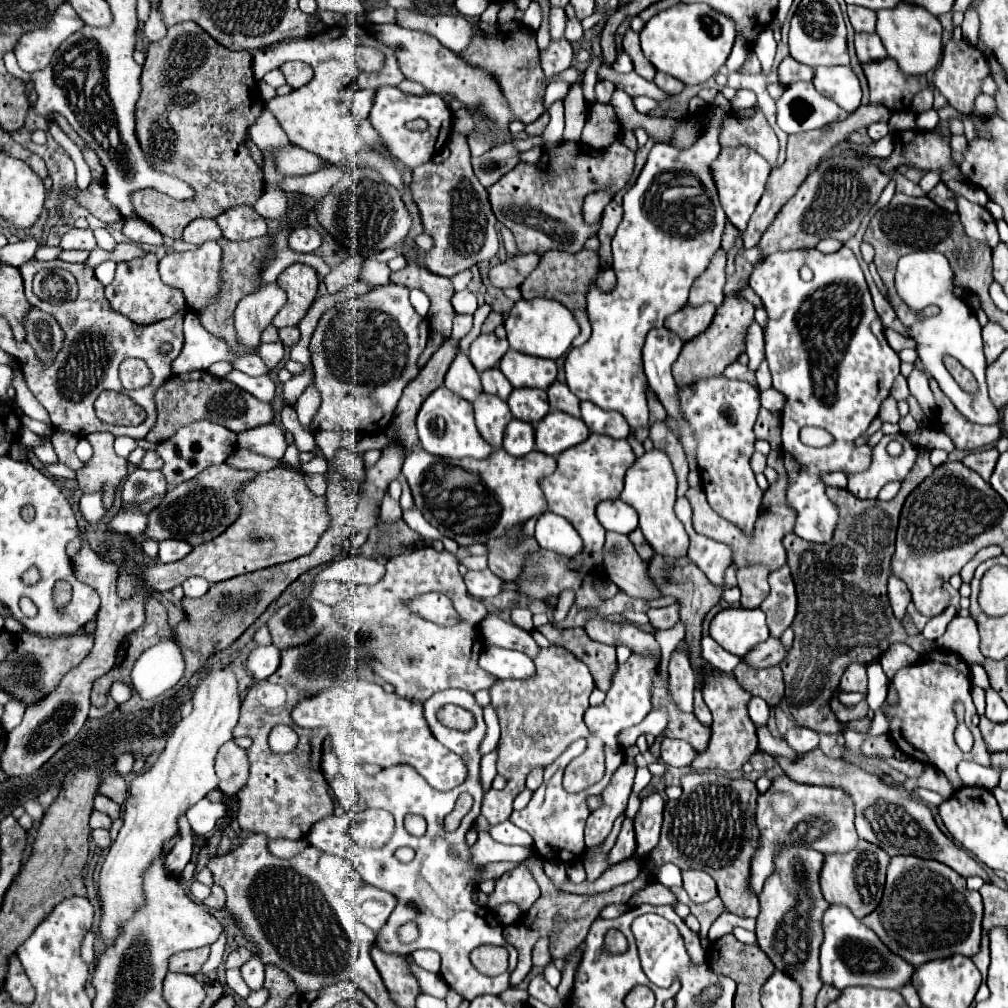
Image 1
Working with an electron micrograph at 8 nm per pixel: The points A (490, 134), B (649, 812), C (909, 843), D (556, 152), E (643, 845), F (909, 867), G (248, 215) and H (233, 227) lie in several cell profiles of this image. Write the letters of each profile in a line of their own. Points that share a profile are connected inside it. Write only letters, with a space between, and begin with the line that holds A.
A
B E
C
D
F
G H

